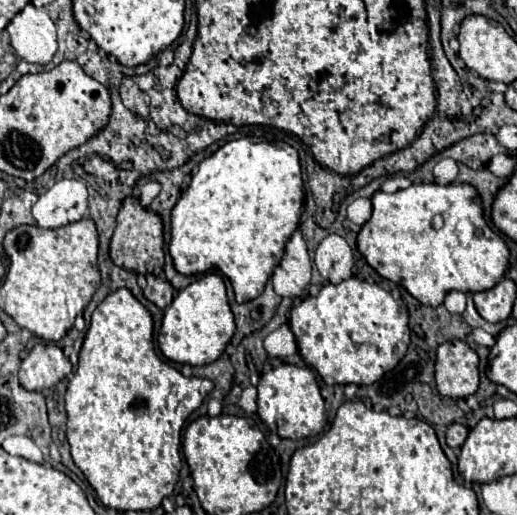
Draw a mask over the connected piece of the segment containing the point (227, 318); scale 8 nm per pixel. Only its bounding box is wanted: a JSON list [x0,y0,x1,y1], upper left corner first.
[157,274,235,366]

